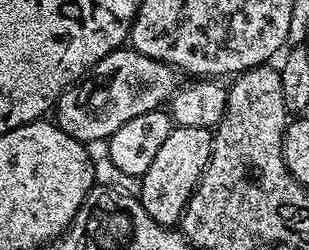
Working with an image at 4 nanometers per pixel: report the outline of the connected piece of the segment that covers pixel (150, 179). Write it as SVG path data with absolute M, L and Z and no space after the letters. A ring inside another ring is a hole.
M174 126L171 137L167 137L167 142L160 147L155 161L151 161L151 169L147 169L147 173L140 176L141 204L160 227L173 229L180 224L187 201L205 172L212 148L213 131L210 128L187 129Z

